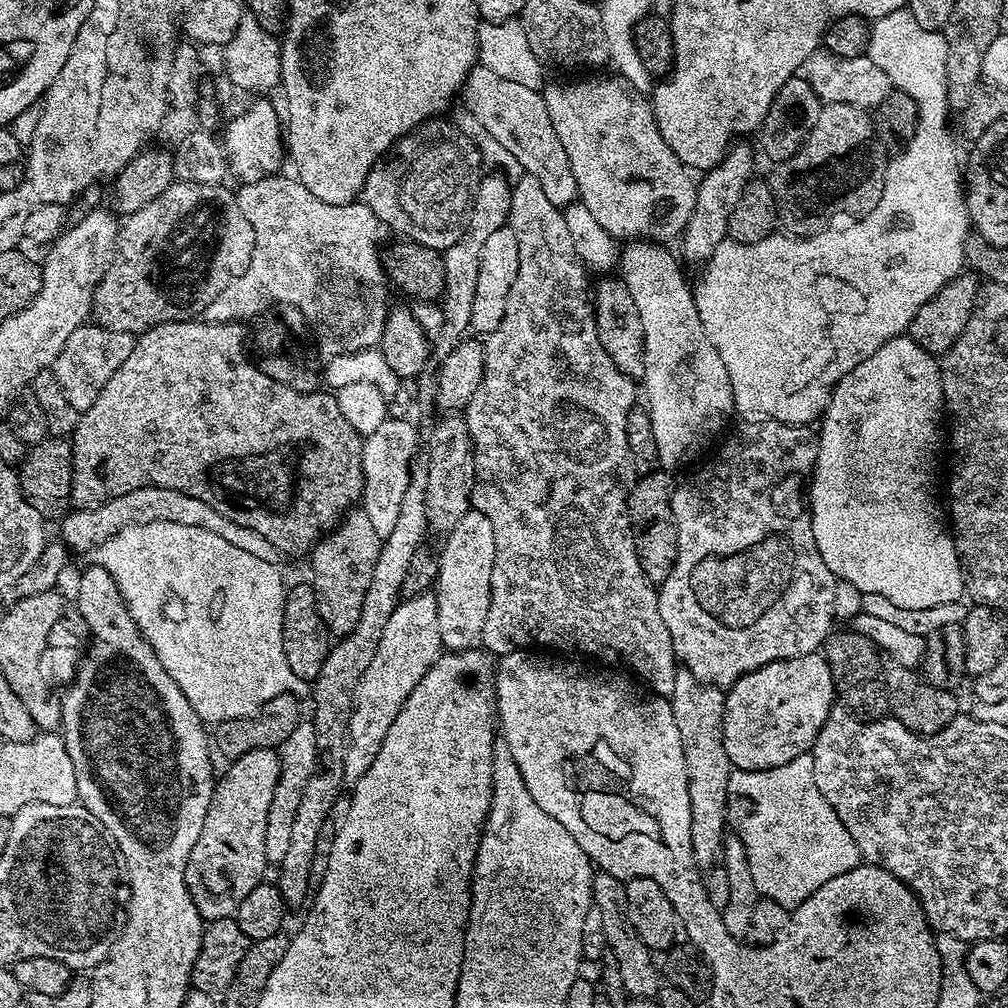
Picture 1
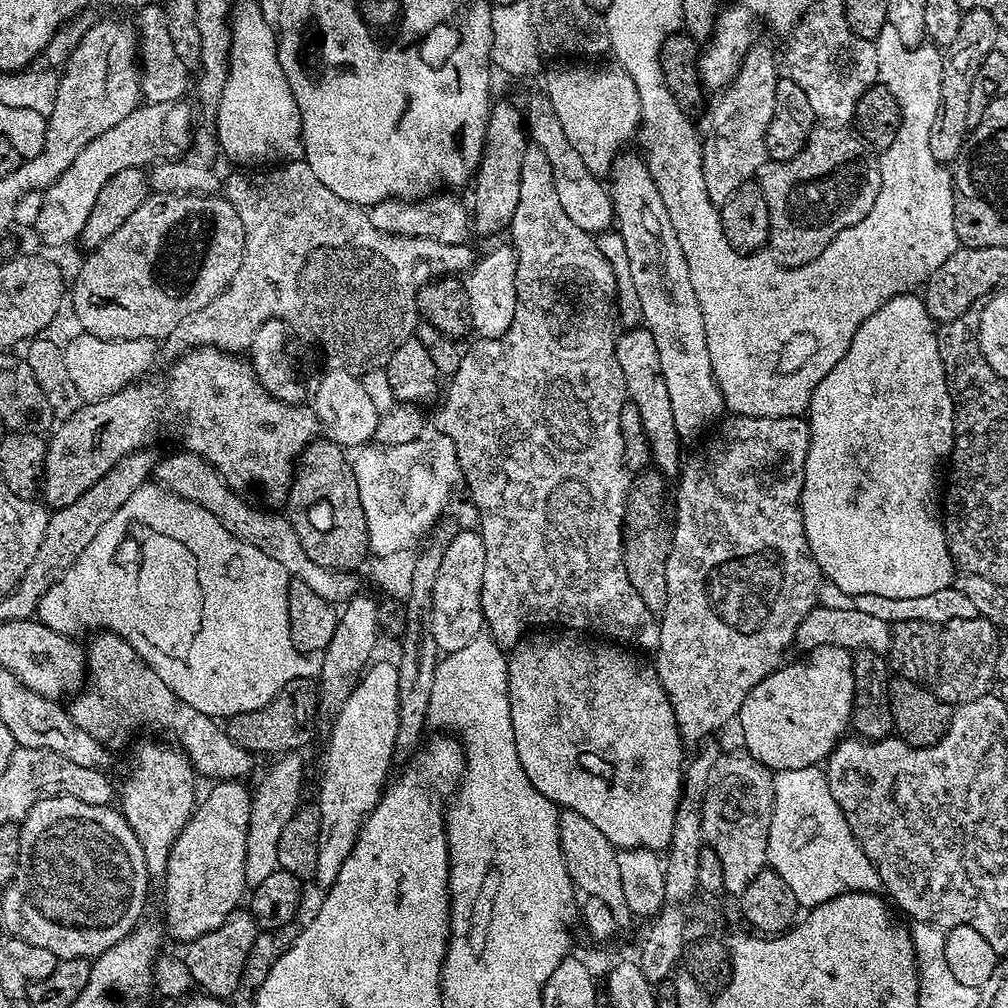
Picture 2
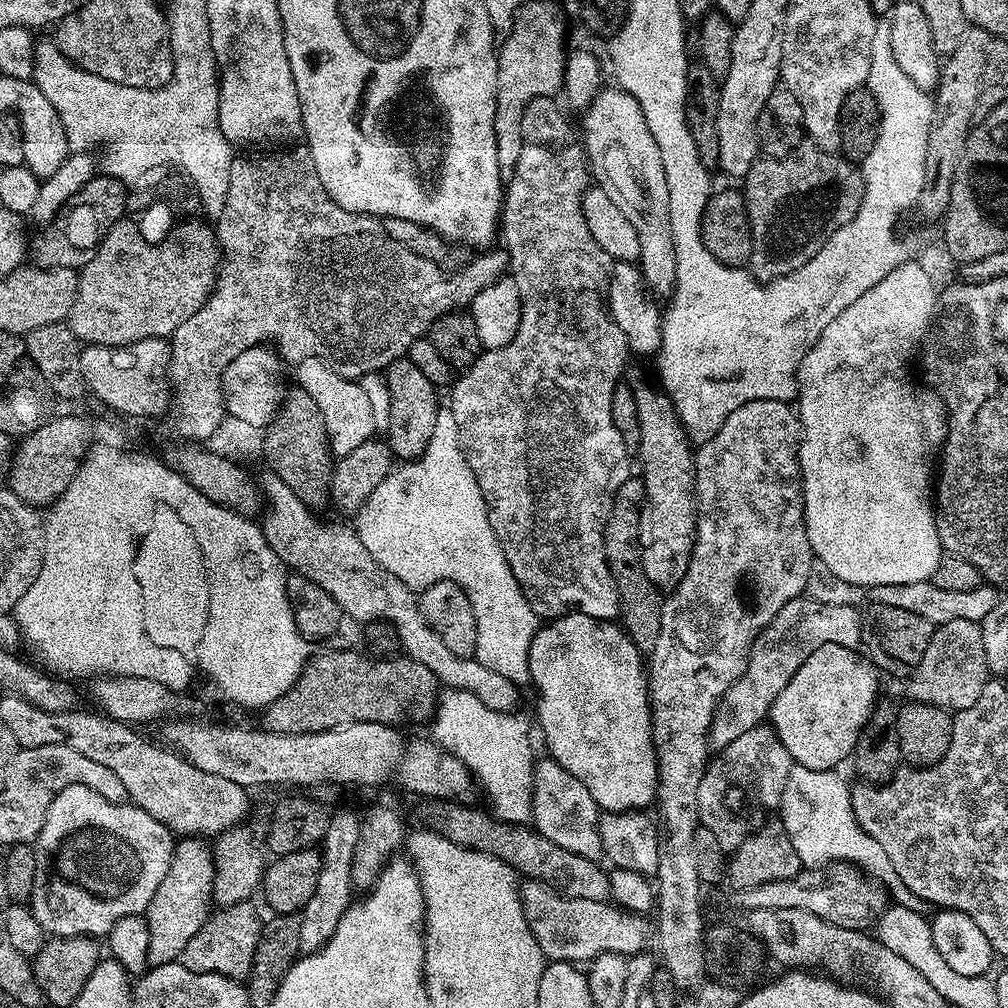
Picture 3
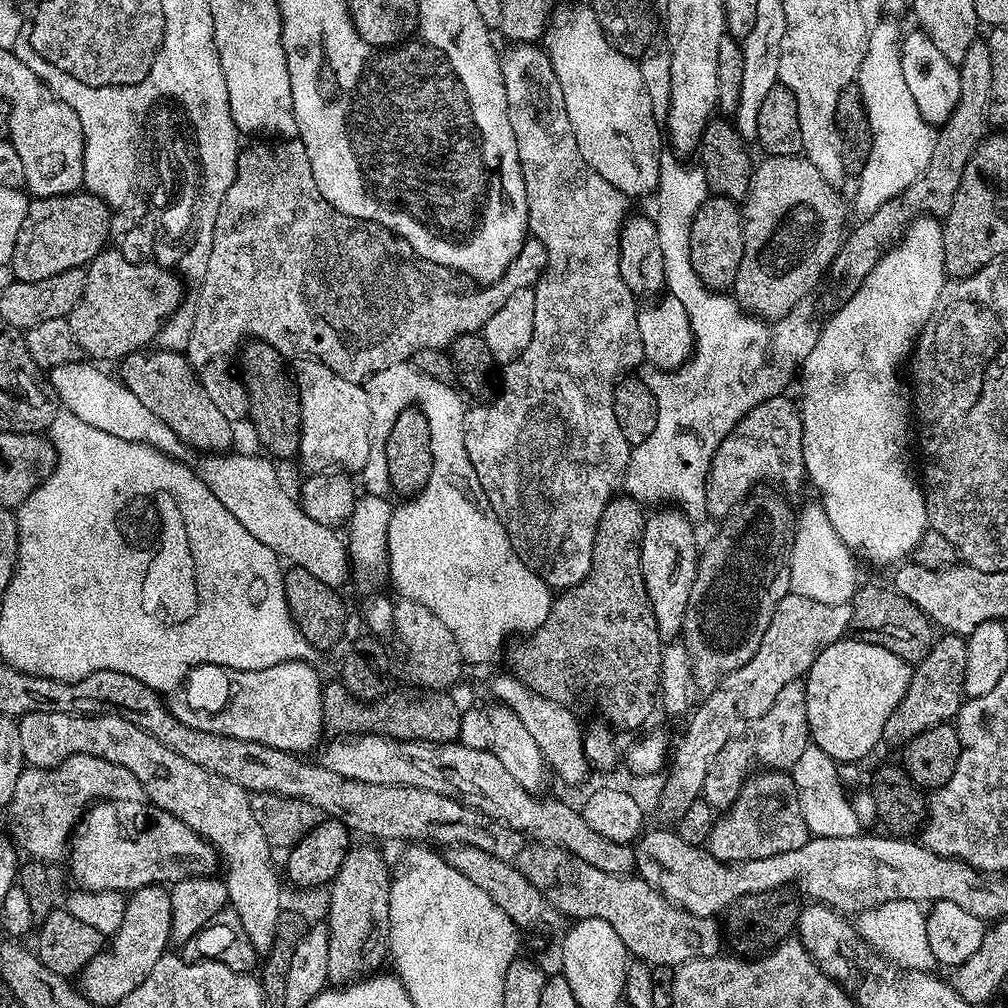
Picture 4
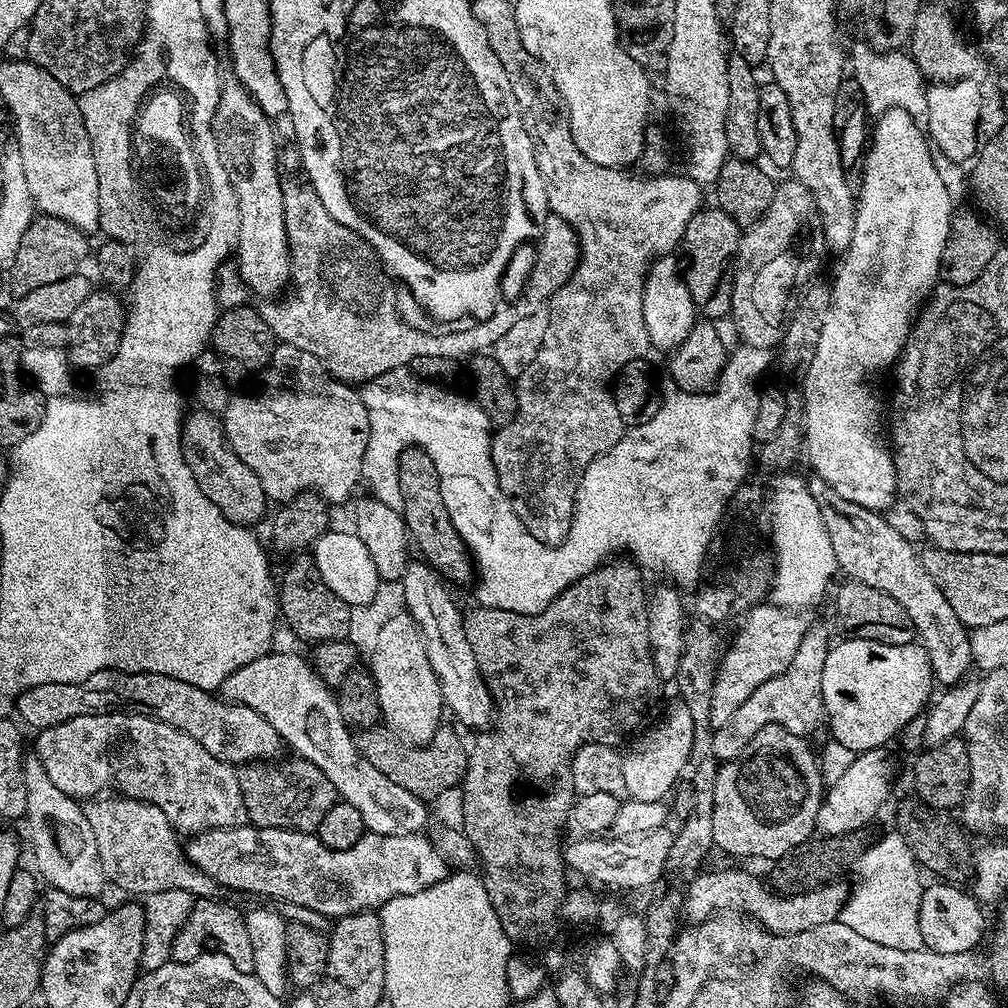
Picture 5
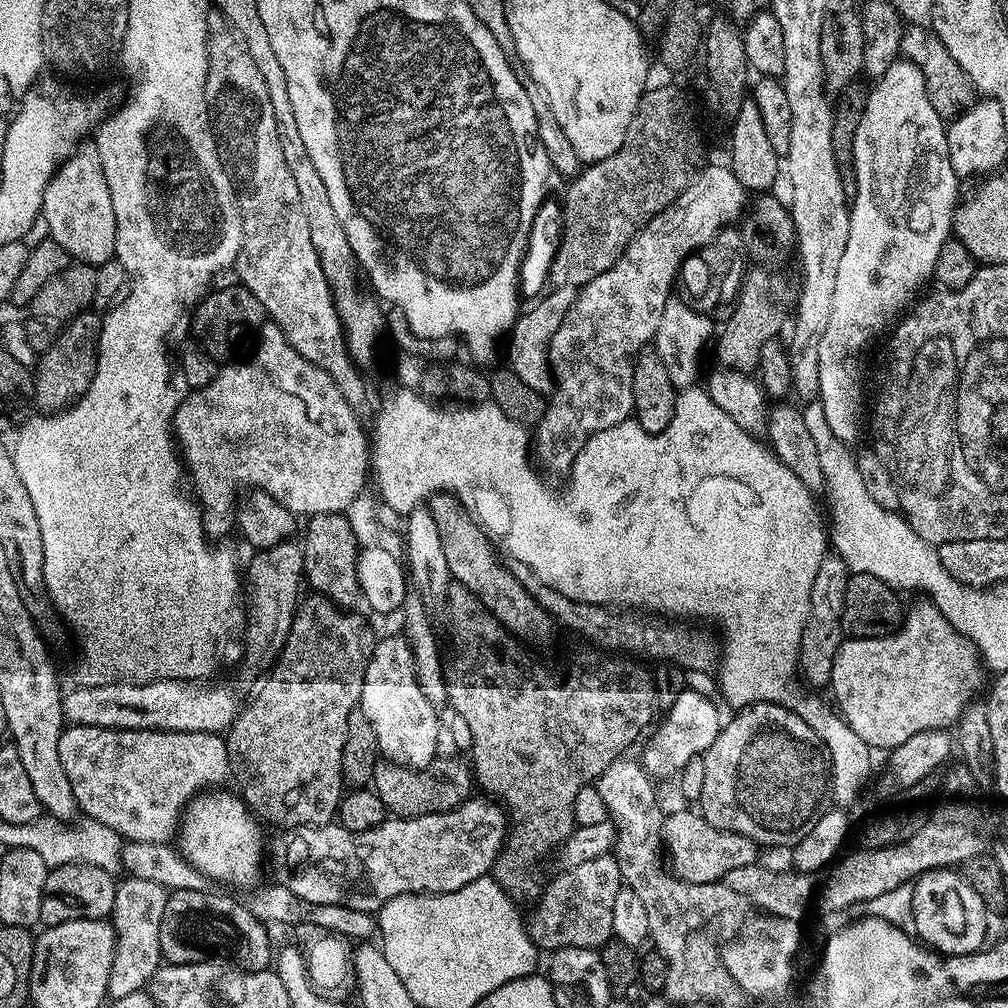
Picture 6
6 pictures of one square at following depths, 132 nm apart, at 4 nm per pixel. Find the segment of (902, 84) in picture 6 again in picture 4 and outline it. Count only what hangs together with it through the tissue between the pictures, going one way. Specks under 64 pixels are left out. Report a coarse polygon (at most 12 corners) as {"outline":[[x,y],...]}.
{"outline":[[921,215],[804,359],[804,470],[850,550],[911,557],[898,361],[946,283]]}

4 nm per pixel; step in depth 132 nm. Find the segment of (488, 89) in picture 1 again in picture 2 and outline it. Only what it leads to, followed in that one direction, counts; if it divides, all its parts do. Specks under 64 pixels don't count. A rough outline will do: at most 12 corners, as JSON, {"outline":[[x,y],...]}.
{"outline":[[547,95],[526,108],[530,140],[550,158],[566,218],[613,227],[609,189],[582,162]]}

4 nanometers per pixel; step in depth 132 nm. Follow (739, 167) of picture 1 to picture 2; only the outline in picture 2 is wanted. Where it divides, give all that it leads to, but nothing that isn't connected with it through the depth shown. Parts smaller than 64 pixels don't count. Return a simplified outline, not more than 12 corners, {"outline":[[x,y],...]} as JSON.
{"outline":[[753,43],[702,136],[710,202],[768,159],[778,56]]}

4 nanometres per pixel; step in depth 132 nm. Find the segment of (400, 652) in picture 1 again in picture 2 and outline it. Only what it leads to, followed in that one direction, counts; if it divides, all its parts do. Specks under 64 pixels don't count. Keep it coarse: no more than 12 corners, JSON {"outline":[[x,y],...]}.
{"outline":[[369,663],[335,713],[315,883],[350,858],[389,783],[398,674]]}

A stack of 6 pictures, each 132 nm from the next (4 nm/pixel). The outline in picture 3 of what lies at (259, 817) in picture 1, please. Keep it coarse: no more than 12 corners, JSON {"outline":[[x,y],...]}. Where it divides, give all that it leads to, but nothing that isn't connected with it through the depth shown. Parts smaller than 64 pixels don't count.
{"outline":[[184,838],[146,913],[149,965],[183,957],[214,904],[214,852]]}

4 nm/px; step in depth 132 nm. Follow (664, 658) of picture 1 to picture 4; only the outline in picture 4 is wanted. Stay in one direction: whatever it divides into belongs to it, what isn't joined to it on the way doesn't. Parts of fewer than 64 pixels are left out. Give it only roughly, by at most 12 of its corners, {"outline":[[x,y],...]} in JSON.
{"outline":[[547,51],[500,56],[548,253],[530,346],[466,454],[549,589],[590,574],[644,360],[629,197],[574,142]]}

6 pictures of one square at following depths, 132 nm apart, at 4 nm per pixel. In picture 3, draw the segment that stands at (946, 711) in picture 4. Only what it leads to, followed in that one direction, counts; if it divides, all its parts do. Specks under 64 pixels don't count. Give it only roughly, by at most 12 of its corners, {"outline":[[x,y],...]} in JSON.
{"outline":[[975,620],[933,627],[909,701],[974,706],[990,673]]}

